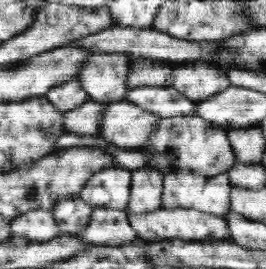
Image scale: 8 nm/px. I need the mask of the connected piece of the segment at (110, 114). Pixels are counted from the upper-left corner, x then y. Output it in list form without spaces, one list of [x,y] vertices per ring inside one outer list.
[[[126,99],[115,101],[105,107],[100,136],[118,148],[142,149],[152,133],[156,133],[159,119]]]

